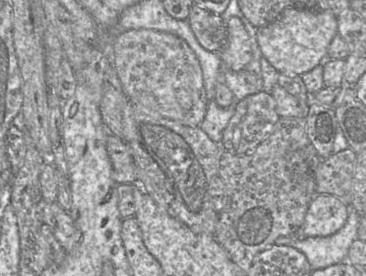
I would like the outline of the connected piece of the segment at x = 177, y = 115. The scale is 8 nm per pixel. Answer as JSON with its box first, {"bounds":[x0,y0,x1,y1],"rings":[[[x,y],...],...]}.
{"bounds":[112,29,209,127],"rings":[[[129,29],[112,34],[112,63],[131,101],[162,117],[199,127],[209,100],[199,61],[180,37],[152,29]]]}

